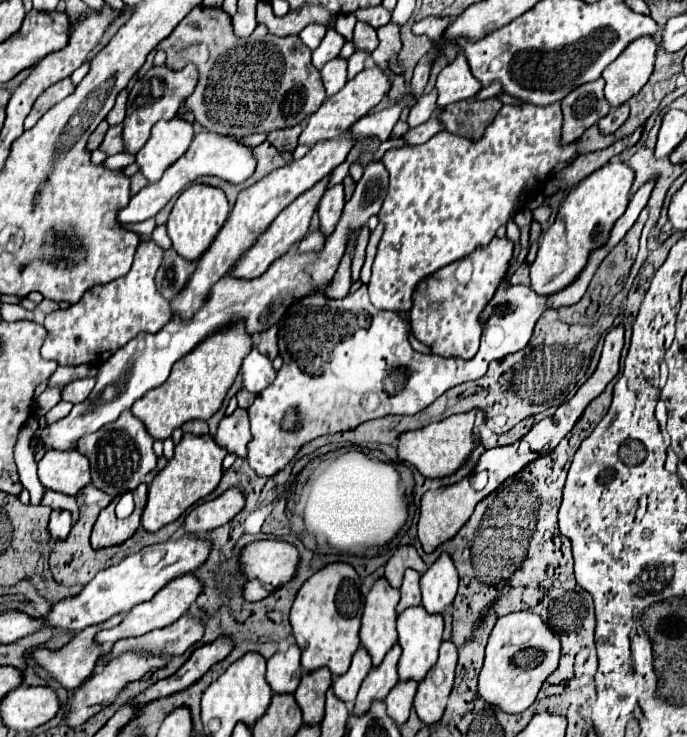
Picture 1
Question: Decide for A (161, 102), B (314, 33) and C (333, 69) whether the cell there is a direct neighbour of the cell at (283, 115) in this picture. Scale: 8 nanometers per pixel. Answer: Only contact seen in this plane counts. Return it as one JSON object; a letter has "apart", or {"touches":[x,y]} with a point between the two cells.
{"A":{"touches":[181,68]},"B":{"touches":[304,43]},"C":{"touches":[322,83]}}

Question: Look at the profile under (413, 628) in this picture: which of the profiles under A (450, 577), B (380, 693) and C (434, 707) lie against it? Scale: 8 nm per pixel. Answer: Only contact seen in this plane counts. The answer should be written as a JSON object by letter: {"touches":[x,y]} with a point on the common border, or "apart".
{"A":{"touches":[429,612]},"B":{"touches":[398,661]},"C":{"touches":[434,663]}}

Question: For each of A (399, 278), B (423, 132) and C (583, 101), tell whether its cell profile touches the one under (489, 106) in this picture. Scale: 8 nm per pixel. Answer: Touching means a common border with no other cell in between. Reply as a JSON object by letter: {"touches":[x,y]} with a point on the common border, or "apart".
{"A":{"touches":[485,128]},"B":{"touches":[440,120]},"C":"apart"}

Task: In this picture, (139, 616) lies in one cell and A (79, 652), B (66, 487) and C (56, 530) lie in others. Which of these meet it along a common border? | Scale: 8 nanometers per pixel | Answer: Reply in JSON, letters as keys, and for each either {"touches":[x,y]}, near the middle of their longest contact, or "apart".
{"A":{"touches":[106,629]},"B":"apart","C":"apart"}

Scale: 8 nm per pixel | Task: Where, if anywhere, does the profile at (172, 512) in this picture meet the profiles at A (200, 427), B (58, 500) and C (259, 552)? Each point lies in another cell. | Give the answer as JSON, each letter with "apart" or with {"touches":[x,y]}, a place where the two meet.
{"A":{"touches":[195,434]},"B":"apart","C":"apart"}

